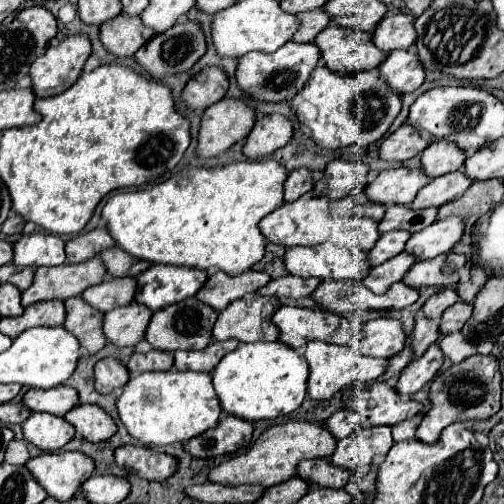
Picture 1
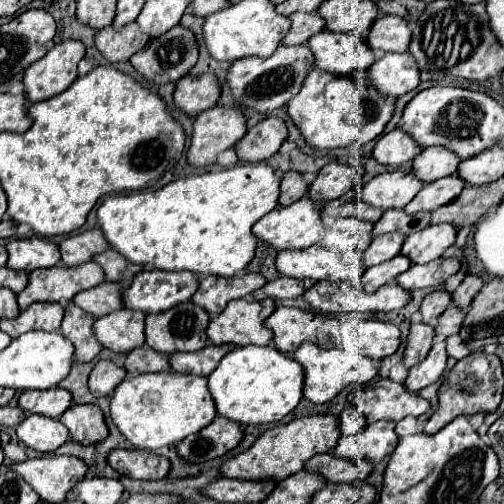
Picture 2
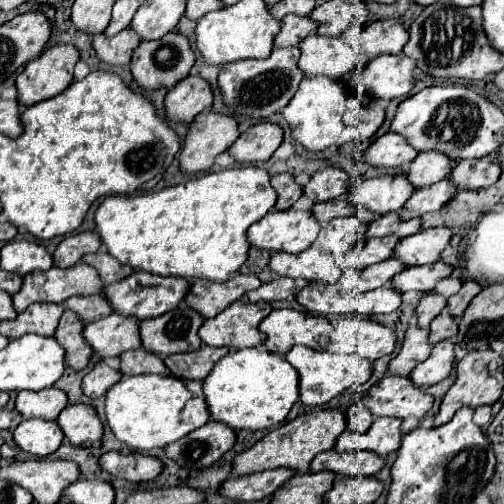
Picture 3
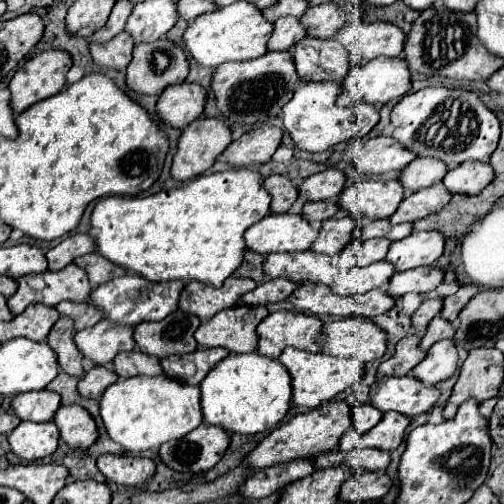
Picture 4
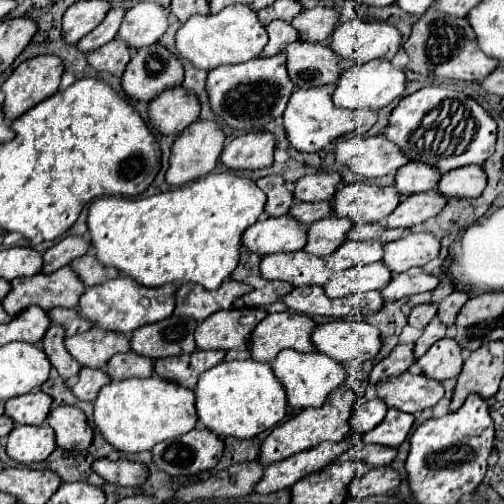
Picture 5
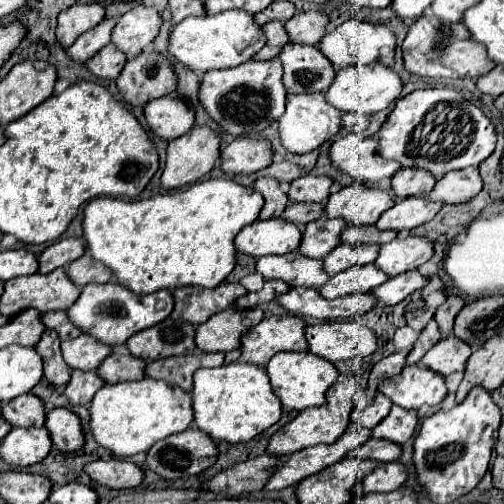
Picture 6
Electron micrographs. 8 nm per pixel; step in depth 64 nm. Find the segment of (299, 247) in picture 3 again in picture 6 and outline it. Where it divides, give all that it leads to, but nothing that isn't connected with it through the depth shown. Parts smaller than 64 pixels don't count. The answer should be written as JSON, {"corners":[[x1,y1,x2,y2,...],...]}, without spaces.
{"corners":[[272,218,272,220,256,220,250,226,242,228,234,244,238,252,260,258,266,255,282,256,282,252,290,254,300,246,300,238,302,232,298,230,298,226,282,218]]}

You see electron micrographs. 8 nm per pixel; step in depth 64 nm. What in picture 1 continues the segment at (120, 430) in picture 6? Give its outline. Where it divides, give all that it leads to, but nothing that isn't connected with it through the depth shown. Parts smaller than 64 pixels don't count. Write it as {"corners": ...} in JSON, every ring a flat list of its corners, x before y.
{"corners":[[176,368,168,372,144,372,130,378,116,400,116,410,128,434,148,448,186,442,214,428,222,414,210,374,180,372]]}

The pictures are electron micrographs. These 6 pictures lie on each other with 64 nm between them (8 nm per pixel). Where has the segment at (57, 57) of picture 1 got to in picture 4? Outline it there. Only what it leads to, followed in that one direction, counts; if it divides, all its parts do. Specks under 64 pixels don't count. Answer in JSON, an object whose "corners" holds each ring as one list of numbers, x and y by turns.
{"corners":[[46,50,20,66,8,84,10,108,14,114,60,92,70,66,70,56,60,50]]}

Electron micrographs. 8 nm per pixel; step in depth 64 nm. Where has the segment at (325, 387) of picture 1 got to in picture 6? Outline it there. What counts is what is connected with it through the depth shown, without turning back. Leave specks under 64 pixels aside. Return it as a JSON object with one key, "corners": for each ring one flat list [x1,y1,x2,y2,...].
{"corners":[[278,352,270,358,268,376,274,394,282,402,284,410,304,410,310,406,322,406,326,402,326,390,336,382,338,370,332,362,318,358,310,352]]}

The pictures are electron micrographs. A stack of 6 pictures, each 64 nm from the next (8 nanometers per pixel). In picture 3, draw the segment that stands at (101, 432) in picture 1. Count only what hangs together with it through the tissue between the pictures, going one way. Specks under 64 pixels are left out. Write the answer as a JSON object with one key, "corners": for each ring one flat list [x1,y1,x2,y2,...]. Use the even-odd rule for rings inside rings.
{"corners":[[84,404,66,406,56,422,72,446,96,446,102,438,102,424,94,408,90,406],[92,426,94,426,94,436,92,436]]}

